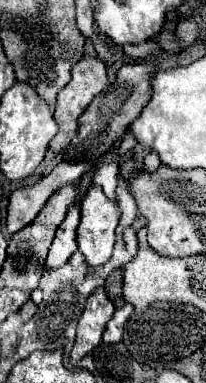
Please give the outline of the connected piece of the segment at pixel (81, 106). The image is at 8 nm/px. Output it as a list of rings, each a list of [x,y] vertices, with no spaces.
[[[85,54],[79,64],[73,66],[71,70],[71,82],[59,92],[57,96],[57,110],[55,110],[55,120],[57,120],[57,126],[59,126],[59,132],[57,136],[51,140],[49,148],[53,152],[61,152],[69,146],[71,138],[75,136],[77,132],[77,120],[79,116],[85,112],[85,108],[91,104],[91,100],[101,94],[103,90],[107,88],[107,68],[105,68],[105,62],[97,56],[91,56],[91,54]]]

